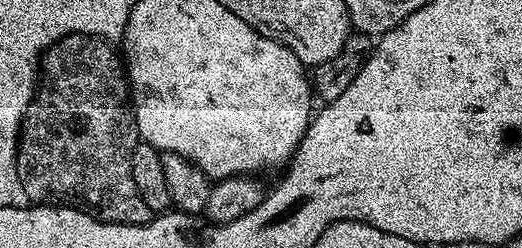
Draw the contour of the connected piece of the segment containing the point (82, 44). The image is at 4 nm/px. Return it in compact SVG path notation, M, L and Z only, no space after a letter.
M76 32L70 36L65 36L47 49L39 61L39 79L37 87L33 94L33 101L27 106L25 117L21 123L21 135L17 146L17 173L19 182L23 182L23 190L27 194L30 202L37 206L56 206L58 208L78 208L88 216L93 216L97 220L104 220L106 224L130 224L139 226L147 224L154 219L153 213L143 202L139 190L135 190L135 178L131 178L131 154L139 143L137 134L137 119L133 113L131 103L131 93L129 90L129 78L127 69L112 43L108 40L102 40L100 36L88 36L82 32Z

